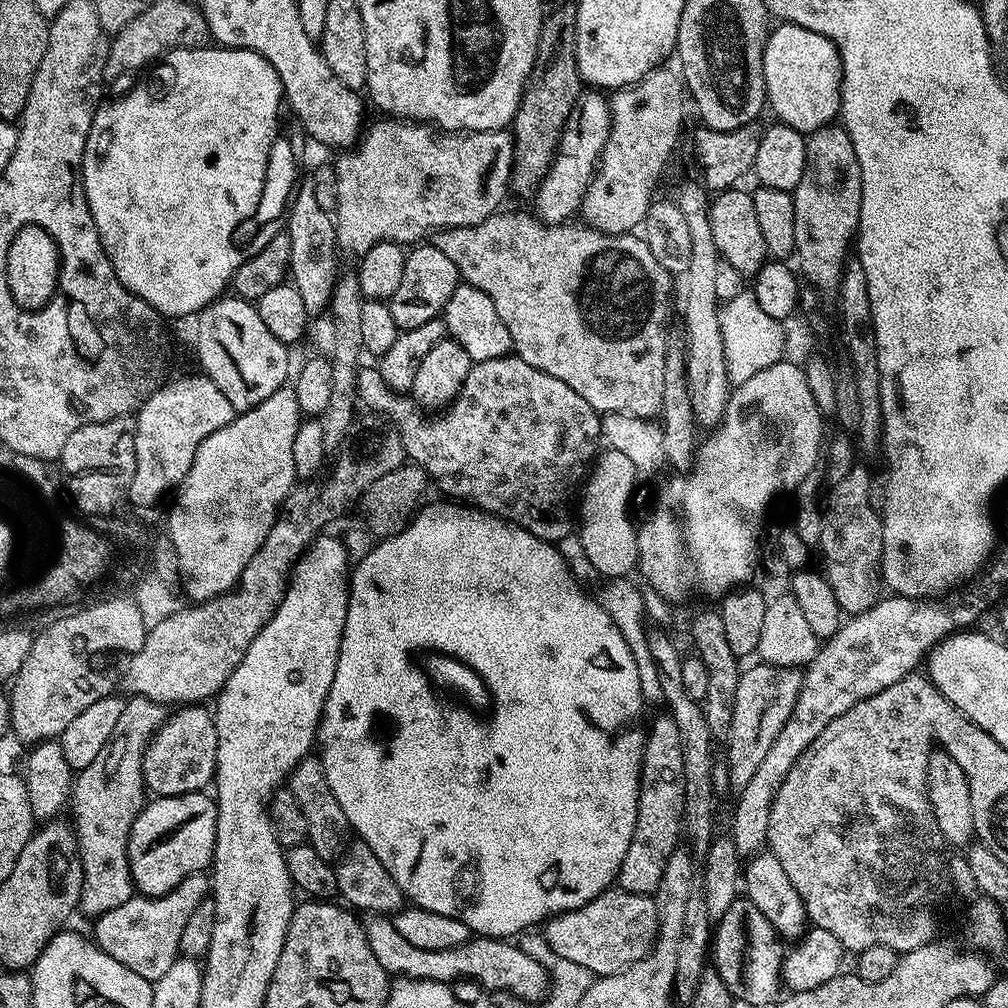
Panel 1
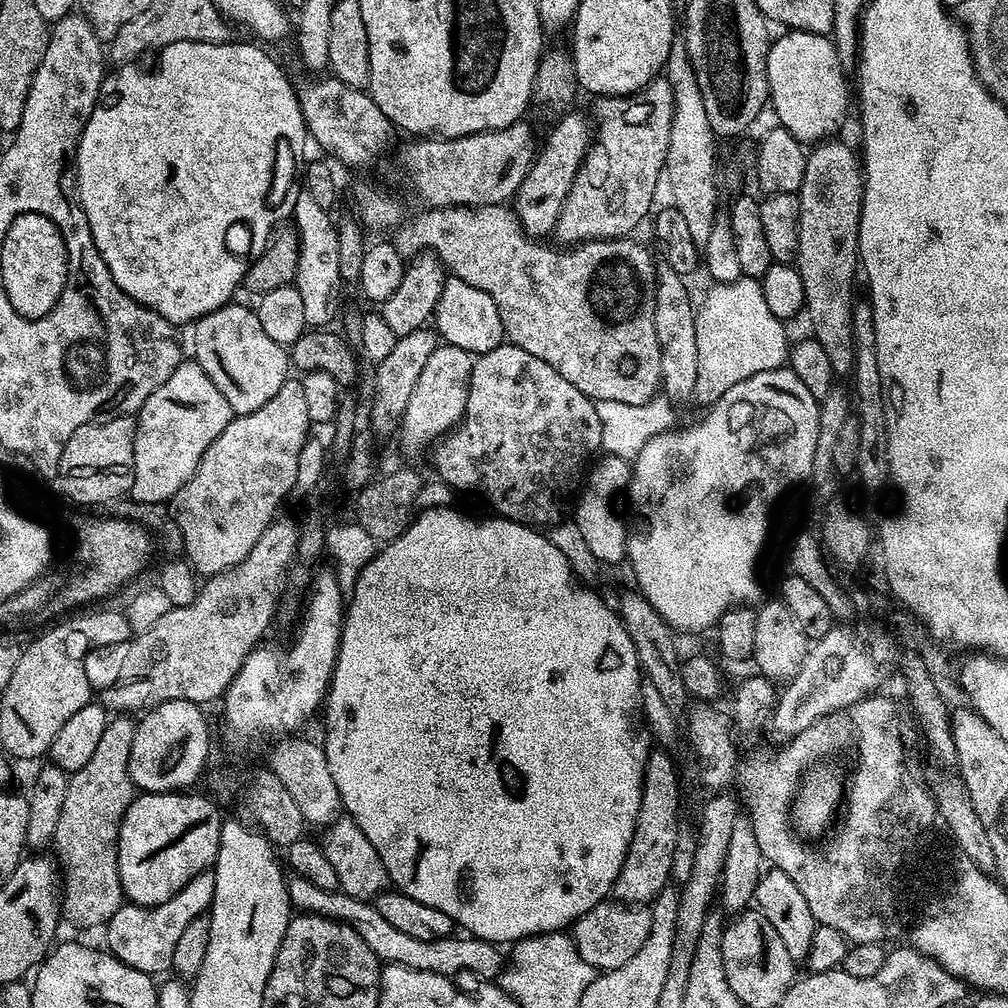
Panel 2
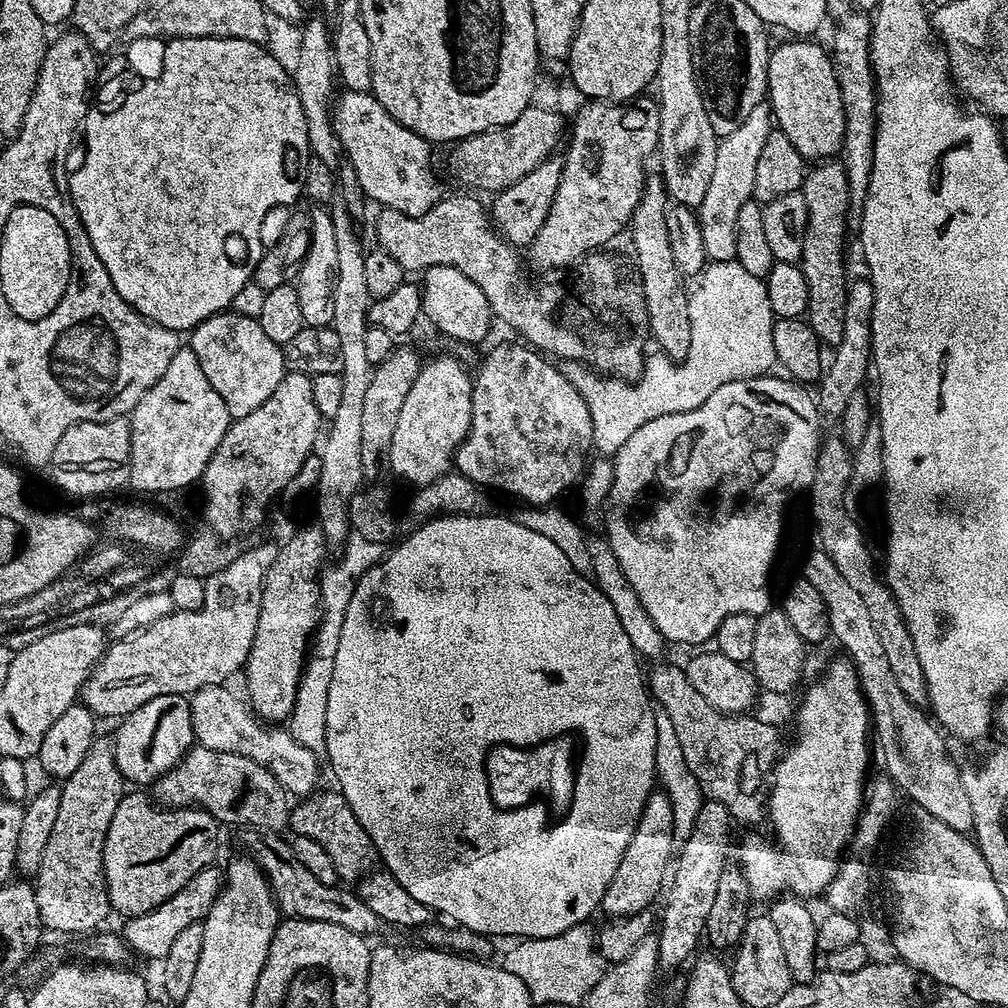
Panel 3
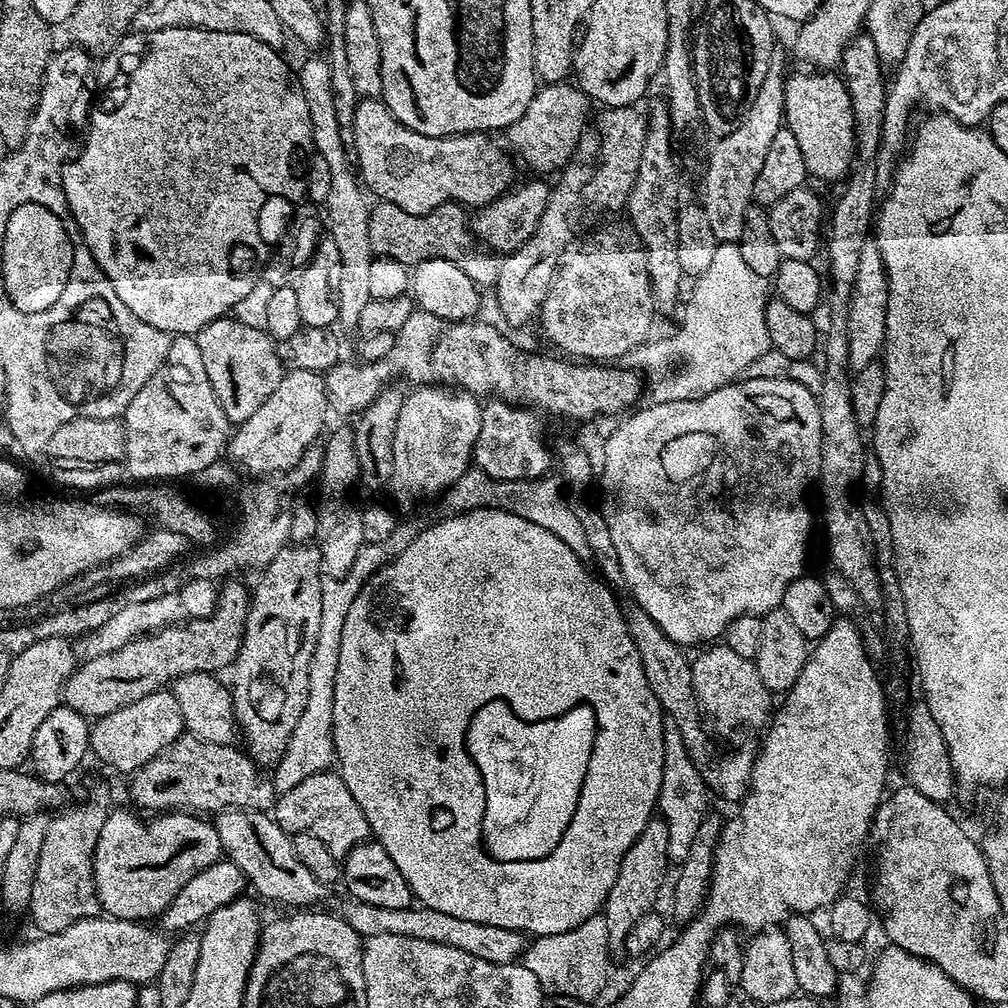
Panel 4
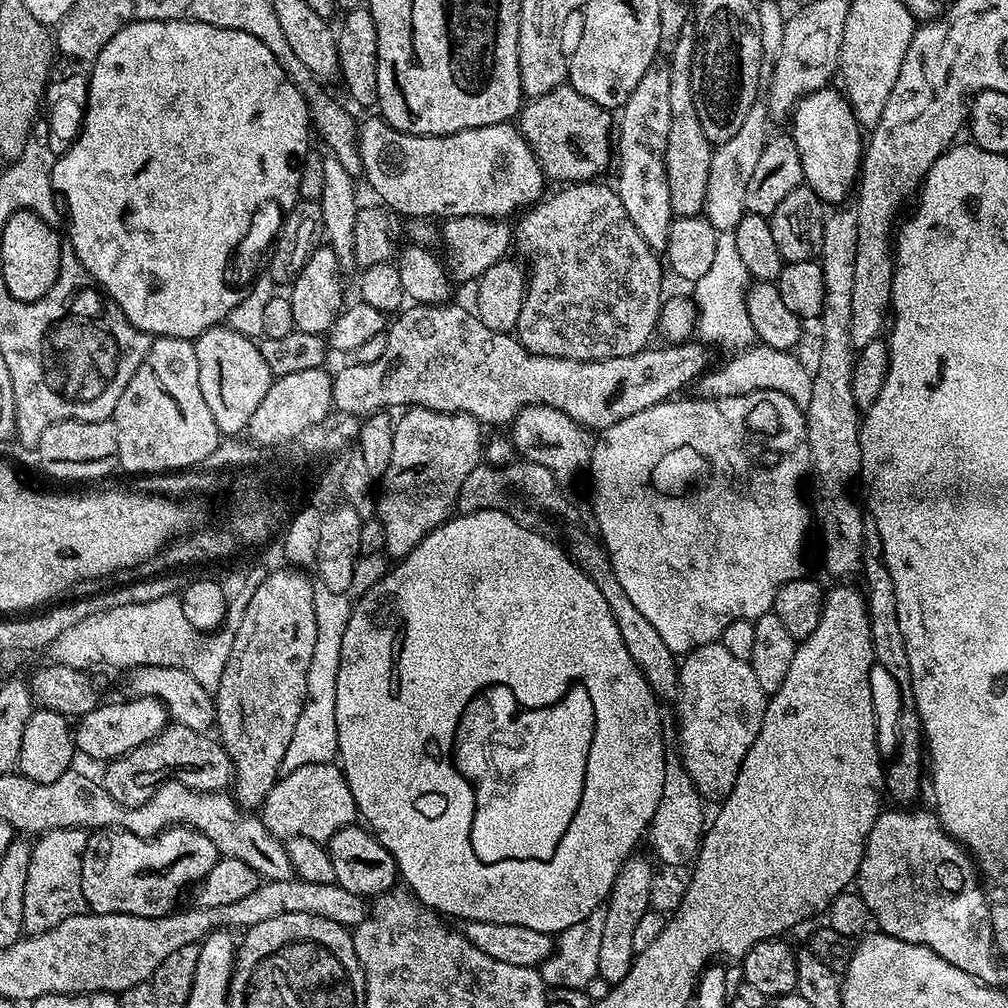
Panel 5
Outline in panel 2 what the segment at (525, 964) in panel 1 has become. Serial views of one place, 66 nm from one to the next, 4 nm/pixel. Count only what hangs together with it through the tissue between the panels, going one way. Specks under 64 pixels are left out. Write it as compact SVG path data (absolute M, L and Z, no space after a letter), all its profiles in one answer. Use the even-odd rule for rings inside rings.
M293 875L287 881L288 900L292 903L293 909L297 913L310 916L325 916L328 920L336 920L339 924L350 926L374 950L376 959L384 964L401 964L414 970L426 970L427 972L437 972L443 976L455 977L455 972L473 972L480 978L496 978L502 971L500 964L501 949L497 945L489 944L487 940L477 940L475 938L464 938L459 940L456 934L447 936L445 940L431 940L422 942L418 938L410 938L410 934L402 934L395 926L390 926L382 914L378 914L375 903L358 898L350 898L350 894L342 891L327 892L318 890L312 882L306 882L306 878Z

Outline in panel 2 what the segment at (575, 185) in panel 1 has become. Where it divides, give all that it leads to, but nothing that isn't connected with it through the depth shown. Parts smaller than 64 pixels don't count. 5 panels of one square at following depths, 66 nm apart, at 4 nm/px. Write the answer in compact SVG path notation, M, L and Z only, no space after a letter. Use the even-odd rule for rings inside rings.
M565 111L560 121L552 128L548 137L543 137L542 147L526 174L524 181L518 186L514 197L514 211L524 231L533 238L544 238L555 233L558 214L566 202L566 194L570 194L570 186L578 174L581 162L588 153L590 143L590 120L580 112Z

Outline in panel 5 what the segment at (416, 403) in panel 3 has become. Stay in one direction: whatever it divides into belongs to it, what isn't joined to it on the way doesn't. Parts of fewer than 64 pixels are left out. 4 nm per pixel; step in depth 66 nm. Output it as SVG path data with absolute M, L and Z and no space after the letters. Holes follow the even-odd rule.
M415 406L409 407L408 412L401 420L395 421L392 430L392 449L388 451L388 459L386 467L382 472L382 483L384 485L380 488L380 497L375 497L375 519L380 521L382 529L382 544L386 549L387 555L392 558L403 558L420 543L422 538L426 538L429 532L434 531L439 524L444 523L457 511L457 500L459 498L459 491L462 490L462 482L465 481L466 476L470 474L470 470L474 470L482 462L482 440L480 444L480 431L482 425L479 420L475 420L472 416L467 416L464 412L435 412L429 408L417 408Z

